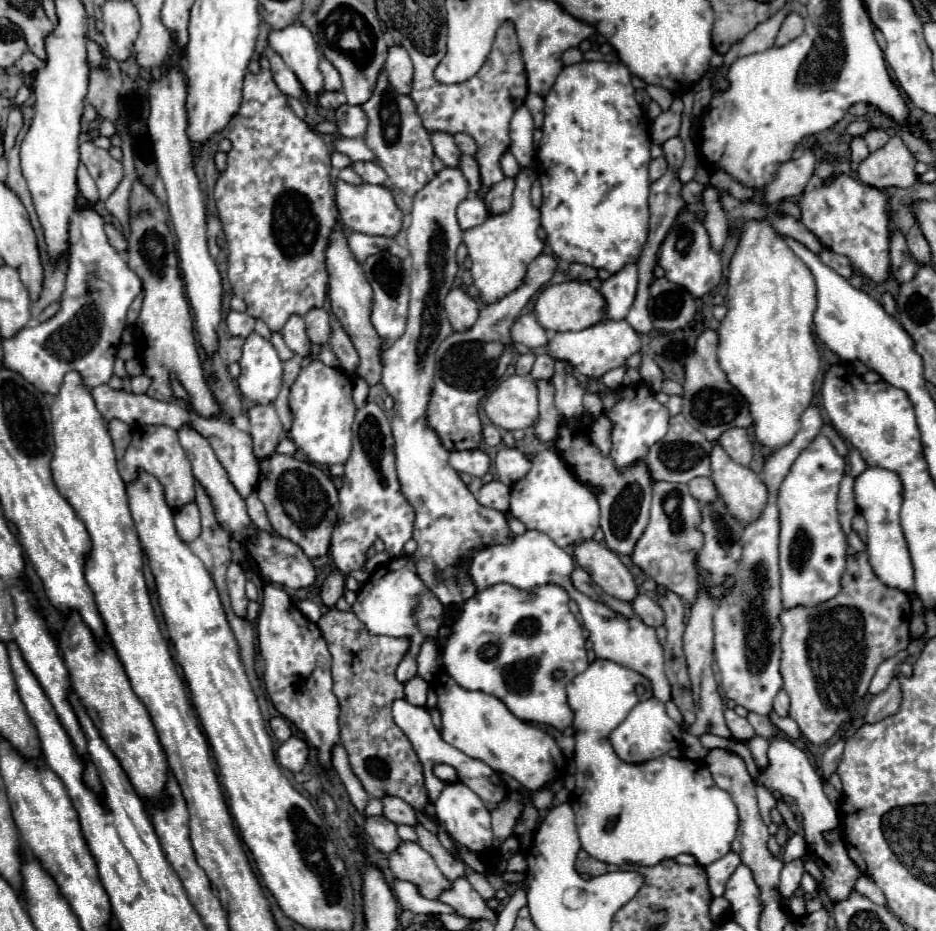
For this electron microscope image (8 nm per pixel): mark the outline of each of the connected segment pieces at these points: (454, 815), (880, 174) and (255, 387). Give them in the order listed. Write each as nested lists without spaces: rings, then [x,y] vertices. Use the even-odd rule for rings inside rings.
[[[449,783],[445,785],[445,789],[441,791],[439,799],[433,803],[435,807],[435,813],[441,821],[441,825],[447,829],[447,833],[457,841],[461,843],[463,847],[479,853],[481,857],[489,859],[491,861],[491,853],[493,853],[493,833],[491,833],[491,815],[487,811],[487,807],[483,805],[483,801],[479,799],[477,793],[473,793],[467,785],[463,783]]]
[[[891,137],[889,143],[875,153],[871,153],[859,165],[859,181],[875,189],[899,187],[907,189],[917,181],[913,171],[915,157],[909,153],[905,143],[899,137]]]
[[[251,333],[243,345],[239,365],[241,375],[237,381],[243,397],[259,405],[275,403],[283,385],[283,363],[271,341]]]

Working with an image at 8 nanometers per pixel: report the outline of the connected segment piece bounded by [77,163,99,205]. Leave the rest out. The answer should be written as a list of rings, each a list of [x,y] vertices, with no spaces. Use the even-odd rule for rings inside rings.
[[[79,163],[79,169],[77,169],[77,183],[79,183],[81,195],[89,201],[89,205],[95,205],[99,201],[99,197],[97,197],[97,185],[95,185],[93,177],[87,173],[87,169],[85,169],[83,163]]]

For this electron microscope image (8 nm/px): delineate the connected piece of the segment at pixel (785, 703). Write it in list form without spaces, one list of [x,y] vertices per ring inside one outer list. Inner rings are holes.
[[[781,689],[773,701],[773,709],[777,711],[777,715],[781,717],[787,717],[787,711],[789,711],[789,695]]]

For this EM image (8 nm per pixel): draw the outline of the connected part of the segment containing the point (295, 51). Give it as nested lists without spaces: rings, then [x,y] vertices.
[[[301,23],[271,31],[269,47],[281,55],[285,65],[297,75],[307,97],[315,101],[323,93],[323,75],[319,73],[319,51],[313,35]]]

